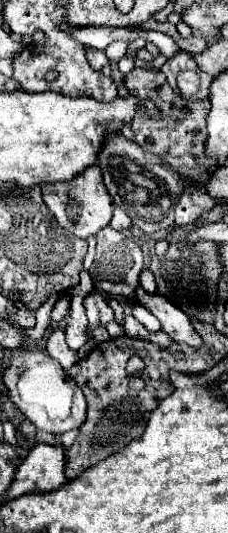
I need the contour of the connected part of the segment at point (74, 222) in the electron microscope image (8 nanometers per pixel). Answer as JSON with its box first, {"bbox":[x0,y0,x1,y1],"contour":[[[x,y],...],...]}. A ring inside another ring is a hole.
{"bbox":[42,165,114,239],"contour":[[[98,165],[88,167],[84,173],[76,175],[74,179],[66,181],[66,183],[44,183],[42,195],[44,195],[44,203],[56,217],[58,225],[62,229],[72,231],[72,235],[76,235],[80,239],[96,235],[96,231],[106,227],[112,219],[114,203],[110,203],[110,195],[102,183],[102,171]]]}

